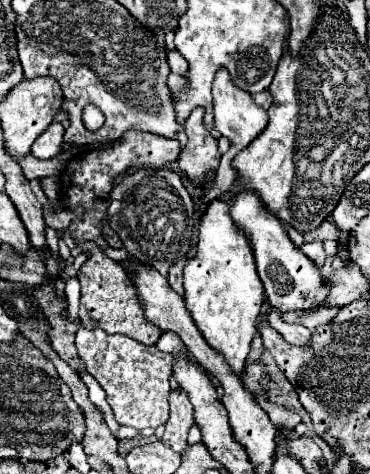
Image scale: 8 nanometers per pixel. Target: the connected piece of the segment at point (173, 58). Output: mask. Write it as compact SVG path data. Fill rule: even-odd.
M176 50L168 52L168 64L170 64L170 70L172 70L174 74L180 74L180 76L182 76L182 74L186 74L184 70L188 68L188 66L186 66L188 62L186 62L186 60L176 52Z

